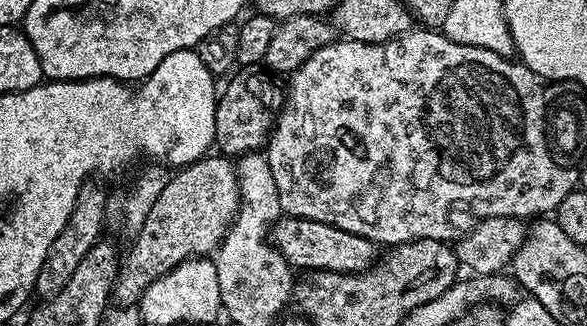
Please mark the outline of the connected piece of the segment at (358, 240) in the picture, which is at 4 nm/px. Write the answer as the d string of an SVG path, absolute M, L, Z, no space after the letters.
M283 215L274 223L272 243L290 263L291 269L306 272L368 272L380 259L379 245L360 234L328 226L328 222L316 222L299 216Z

